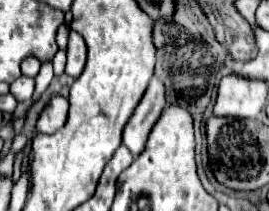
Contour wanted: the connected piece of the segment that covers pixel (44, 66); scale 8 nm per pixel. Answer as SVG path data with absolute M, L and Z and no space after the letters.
M52 61L41 63L41 71L39 71L39 75L35 77L37 87L35 87L35 95L33 95L33 99L39 99L39 97L41 97L41 93L47 89L47 85L51 83L51 79L53 79Z

